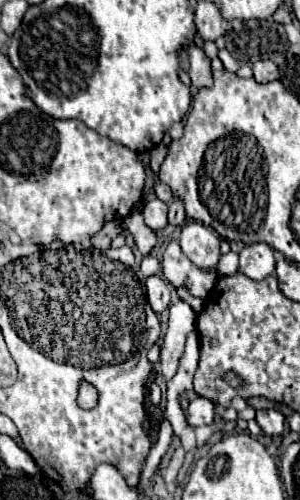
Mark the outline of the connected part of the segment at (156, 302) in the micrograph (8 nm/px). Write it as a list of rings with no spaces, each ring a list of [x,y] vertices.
[[[159,275],[147,277],[145,287],[147,287],[147,299],[149,299],[151,307],[155,309],[155,313],[161,313],[163,309],[169,307],[169,287],[163,277],[159,277]]]

